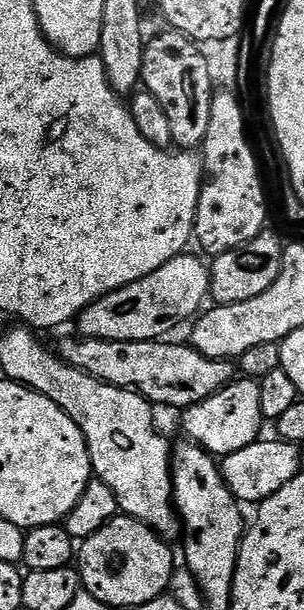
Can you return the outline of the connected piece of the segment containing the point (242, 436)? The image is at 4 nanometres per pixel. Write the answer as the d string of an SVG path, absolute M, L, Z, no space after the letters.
M235 379L227 388L222 388L212 398L204 398L204 402L193 404L181 413L182 428L189 439L203 448L215 458L232 454L236 450L244 450L244 446L259 439L258 432L264 427L260 410L260 386L256 380Z

